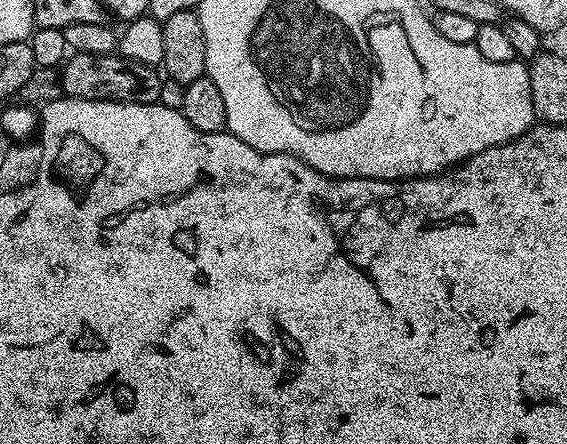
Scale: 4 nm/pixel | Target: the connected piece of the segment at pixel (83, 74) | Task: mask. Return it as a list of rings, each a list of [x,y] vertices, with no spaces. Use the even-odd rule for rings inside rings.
[[[116,52],[107,55],[73,53],[60,66],[59,76],[64,96],[84,101],[130,101],[136,105],[158,104],[163,80],[162,74],[154,66],[132,61]]]

